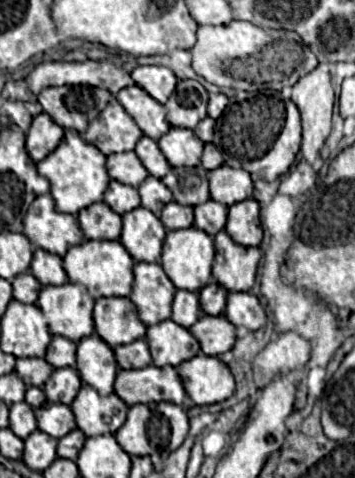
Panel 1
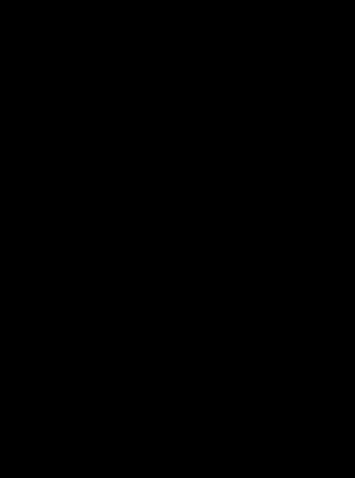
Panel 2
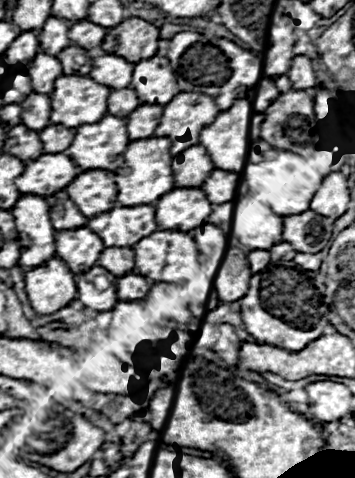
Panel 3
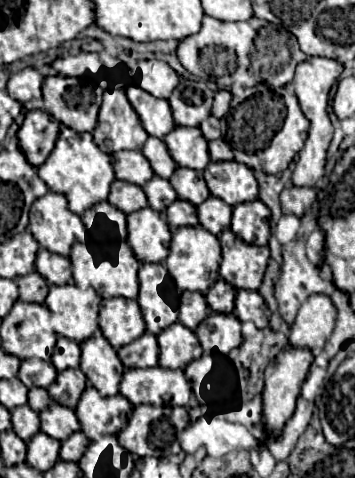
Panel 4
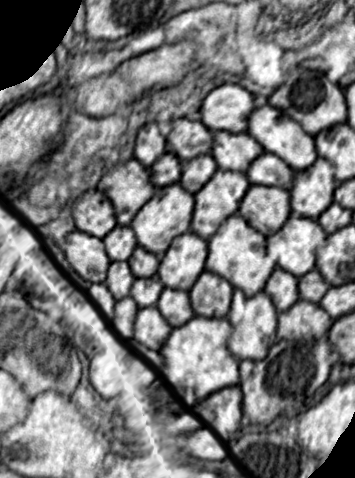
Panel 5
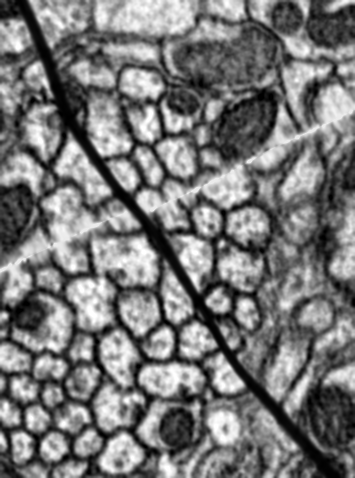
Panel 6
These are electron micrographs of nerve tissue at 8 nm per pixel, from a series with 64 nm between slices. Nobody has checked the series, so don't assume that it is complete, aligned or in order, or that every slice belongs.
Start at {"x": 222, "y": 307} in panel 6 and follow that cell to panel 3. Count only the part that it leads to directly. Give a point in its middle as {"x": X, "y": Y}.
{"x": 134, "y": 287}

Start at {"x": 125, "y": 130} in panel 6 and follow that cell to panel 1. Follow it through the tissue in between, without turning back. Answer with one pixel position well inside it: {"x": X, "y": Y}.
{"x": 120, "y": 133}

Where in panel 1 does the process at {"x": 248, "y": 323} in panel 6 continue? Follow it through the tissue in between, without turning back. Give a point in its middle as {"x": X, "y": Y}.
{"x": 242, "y": 311}

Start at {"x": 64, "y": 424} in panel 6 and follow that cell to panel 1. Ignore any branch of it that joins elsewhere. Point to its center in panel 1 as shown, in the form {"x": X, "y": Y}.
{"x": 55, "y": 419}

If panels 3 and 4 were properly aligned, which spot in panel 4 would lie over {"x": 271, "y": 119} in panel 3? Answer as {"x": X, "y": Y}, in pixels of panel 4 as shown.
{"x": 68, "y": 121}

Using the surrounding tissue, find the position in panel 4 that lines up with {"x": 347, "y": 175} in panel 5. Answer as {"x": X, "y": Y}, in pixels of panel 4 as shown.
{"x": 87, "y": 397}

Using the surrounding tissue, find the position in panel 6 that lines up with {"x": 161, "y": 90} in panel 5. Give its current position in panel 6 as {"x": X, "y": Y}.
{"x": 265, "y": 361}

